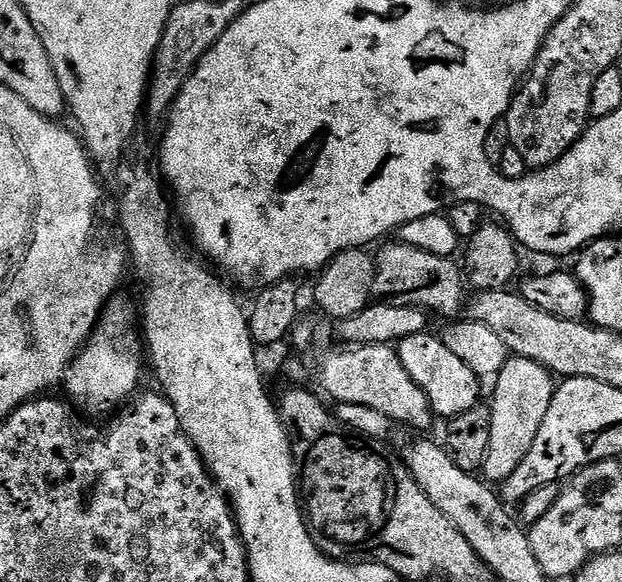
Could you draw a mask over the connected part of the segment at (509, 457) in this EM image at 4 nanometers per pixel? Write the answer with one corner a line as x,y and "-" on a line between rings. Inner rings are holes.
513,356
505,361
494,384
497,385
493,388
493,404
489,408
489,445
483,476
489,482
503,482
509,477
511,470
515,470
515,466
523,462
527,450
531,450
531,442
535,442
535,434
539,434
539,426
547,414
547,406
551,406
555,380
538,360

